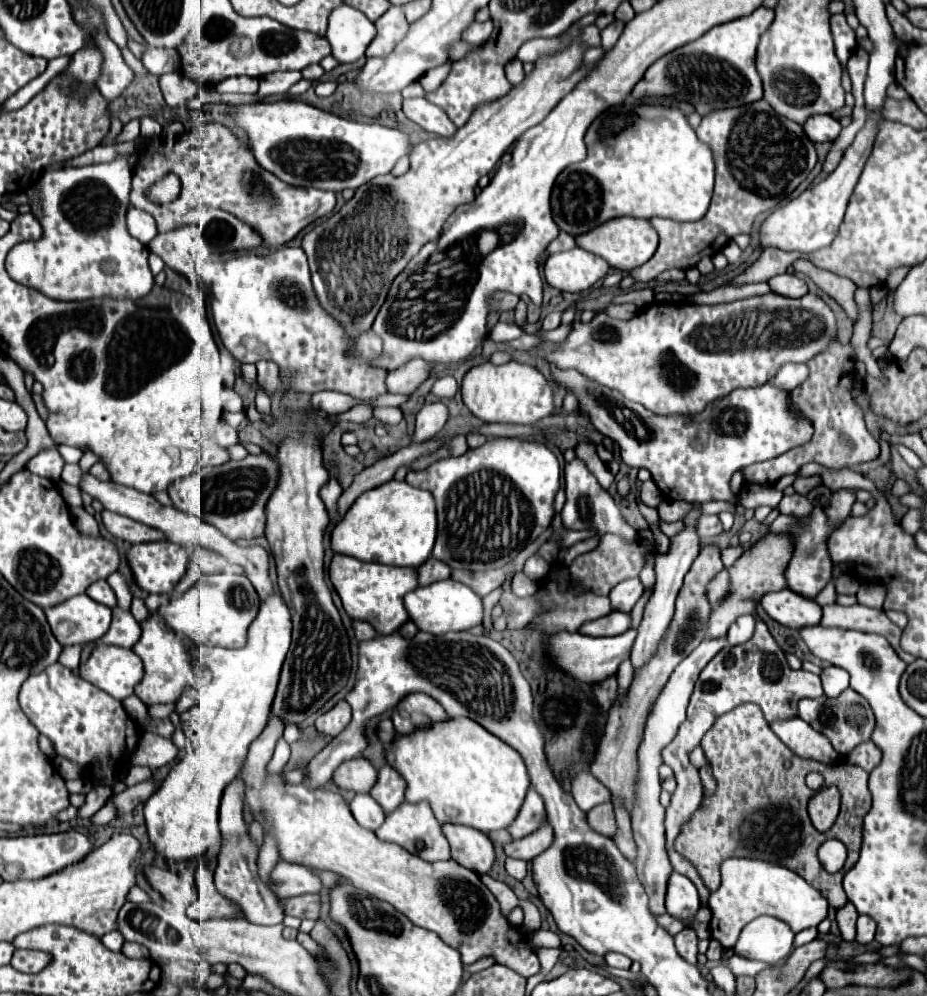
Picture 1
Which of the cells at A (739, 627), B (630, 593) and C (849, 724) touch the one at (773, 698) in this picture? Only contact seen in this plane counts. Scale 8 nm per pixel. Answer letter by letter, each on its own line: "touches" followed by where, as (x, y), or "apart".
A: touches (745, 640)
B: apart
C: touches (806, 697)

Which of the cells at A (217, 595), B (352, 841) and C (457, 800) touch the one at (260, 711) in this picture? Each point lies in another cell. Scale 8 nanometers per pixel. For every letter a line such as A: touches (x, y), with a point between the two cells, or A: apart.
A: touches (251, 622)
B: touches (249, 746)
C: apart

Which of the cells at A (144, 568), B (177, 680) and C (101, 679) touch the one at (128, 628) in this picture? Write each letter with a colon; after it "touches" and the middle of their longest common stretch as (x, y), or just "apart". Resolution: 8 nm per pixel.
A: apart
B: touches (138, 637)
C: touches (114, 645)

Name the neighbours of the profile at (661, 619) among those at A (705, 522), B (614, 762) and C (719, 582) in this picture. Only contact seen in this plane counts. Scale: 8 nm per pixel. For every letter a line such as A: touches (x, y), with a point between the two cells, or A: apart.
A: touches (695, 529)
B: touches (659, 646)
C: apart

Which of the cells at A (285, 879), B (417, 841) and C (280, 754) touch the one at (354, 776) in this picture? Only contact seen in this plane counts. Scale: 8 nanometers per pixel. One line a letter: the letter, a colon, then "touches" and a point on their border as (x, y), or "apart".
A: apart
B: apart
C: apart

